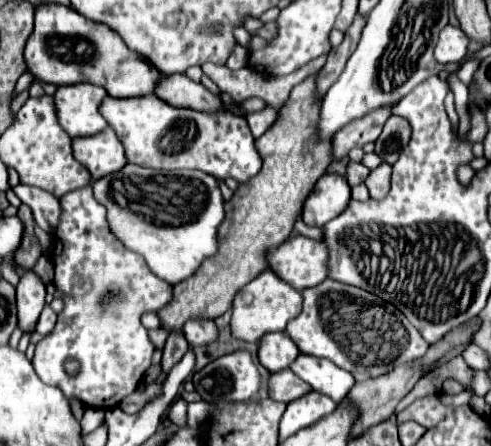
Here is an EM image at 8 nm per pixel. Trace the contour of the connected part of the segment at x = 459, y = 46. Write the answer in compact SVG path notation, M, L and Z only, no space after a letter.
M445 26L439 34L439 42L435 48L435 58L441 64L453 64L453 62L461 62L467 54L467 44L469 38L465 36L465 32L457 26Z

